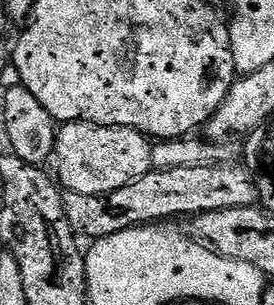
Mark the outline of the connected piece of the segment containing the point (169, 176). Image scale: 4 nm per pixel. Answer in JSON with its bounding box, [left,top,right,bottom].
[64,163,258,239]

